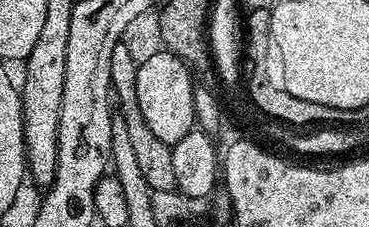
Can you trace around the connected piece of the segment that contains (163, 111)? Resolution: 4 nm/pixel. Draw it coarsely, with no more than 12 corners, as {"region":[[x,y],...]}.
{"region":[[163,48],[136,72],[140,116],[174,146],[195,129],[195,79]]}

